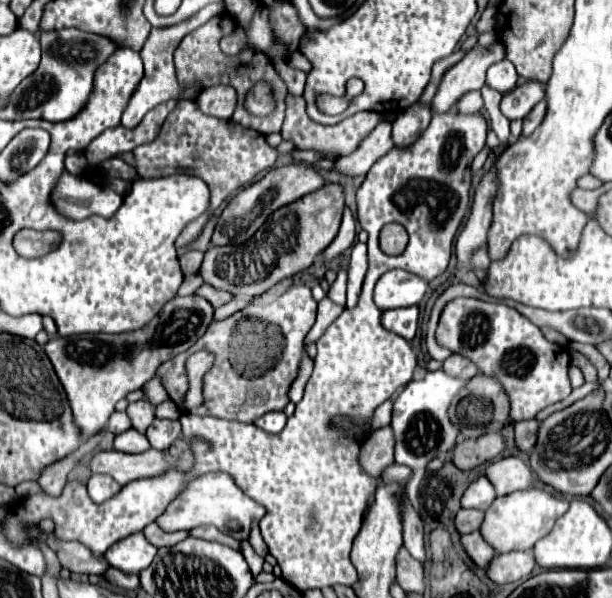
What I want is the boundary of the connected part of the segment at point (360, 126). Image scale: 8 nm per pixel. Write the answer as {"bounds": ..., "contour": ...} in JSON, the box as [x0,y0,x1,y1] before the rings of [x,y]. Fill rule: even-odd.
{"bounds":[281,95,381,161],"contour":[[[287,95],[287,97],[285,97],[285,103],[287,103],[287,111],[285,111],[283,127],[281,127],[281,137],[283,137],[285,141],[293,141],[295,149],[313,149],[313,151],[321,153],[323,159],[331,159],[331,161],[353,153],[353,151],[361,145],[361,141],[363,141],[363,139],[377,127],[377,123],[381,121],[381,115],[379,115],[379,113],[363,111],[363,113],[351,115],[349,119],[345,119],[345,121],[337,123],[337,125],[325,127],[325,125],[313,123],[313,121],[307,117],[303,97]]]}

